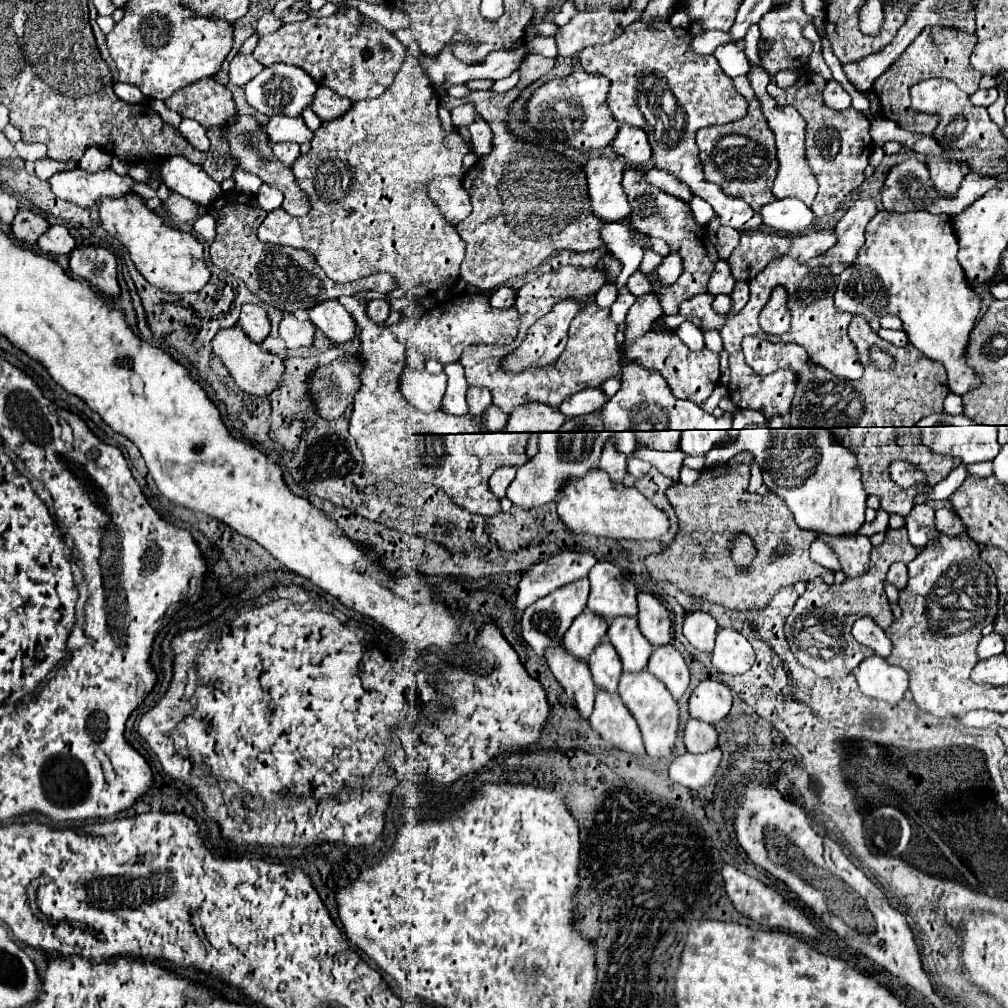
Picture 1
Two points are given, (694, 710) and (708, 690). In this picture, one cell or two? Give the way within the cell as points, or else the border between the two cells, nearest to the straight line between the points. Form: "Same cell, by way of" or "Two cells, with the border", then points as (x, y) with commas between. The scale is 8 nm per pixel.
Same cell, by way of (704, 700)

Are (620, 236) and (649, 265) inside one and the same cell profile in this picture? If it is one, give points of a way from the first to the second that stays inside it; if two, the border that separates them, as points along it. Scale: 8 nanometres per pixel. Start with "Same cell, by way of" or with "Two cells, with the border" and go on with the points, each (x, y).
Two cells, with the border (632, 229), (632, 231), (636, 234), (637, 240), (642, 244), (644, 252), (643, 259), (638, 271)

